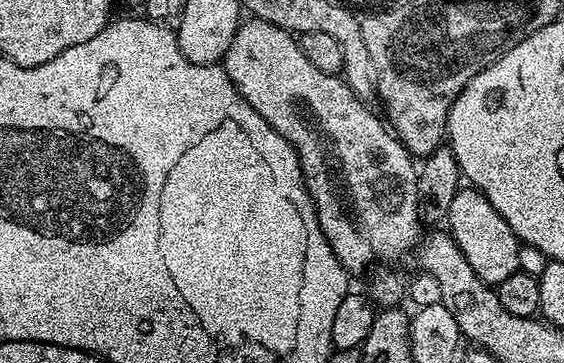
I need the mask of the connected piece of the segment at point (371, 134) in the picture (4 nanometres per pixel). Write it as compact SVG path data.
M259 19L245 20L240 28L236 30L236 34L224 56L222 67L234 83L234 87L242 95L242 99L246 99L246 103L250 103L250 107L254 107L254 111L258 111L258 115L262 115L262 119L266 119L266 123L270 123L270 127L274 127L274 131L278 131L278 135L282 135L282 139L286 139L294 147L294 151L300 160L304 186L307 187L308 193L312 196L312 202L318 215L318 223L326 235L326 243L330 243L334 255L340 260L342 267L348 270L349 274L356 275L356 273L362 272L367 265L373 264L372 266L375 266L380 262L396 263L392 261L398 260L407 249L415 247L416 240L420 237L422 214L420 212L418 183L416 182L418 169L414 164L414 158L406 146L396 138L396 134L392 132L391 128L379 116L376 118L368 110L371 108L365 102L357 99L343 76L326 75L326 71L318 71L318 67L314 67L314 63L310 63L310 59L306 59L306 55L302 55L302 47L293 34L280 29L277 25L271 25Z

